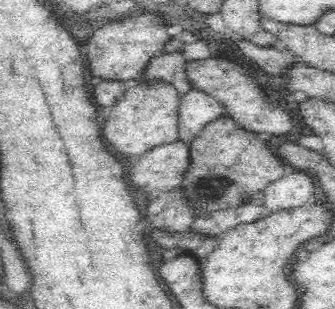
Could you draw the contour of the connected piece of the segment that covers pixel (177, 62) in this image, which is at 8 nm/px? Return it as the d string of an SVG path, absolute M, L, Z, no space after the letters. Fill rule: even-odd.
M177 50L173 53L158 54L149 61L149 67L143 79L165 78L177 86L179 94L183 95L193 89L193 80L187 74L187 67L191 65L191 57L187 51Z

